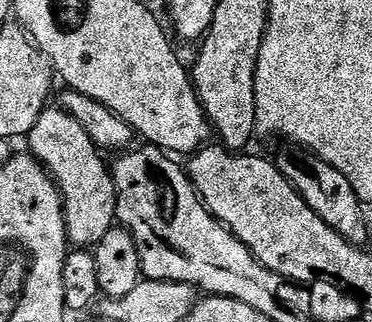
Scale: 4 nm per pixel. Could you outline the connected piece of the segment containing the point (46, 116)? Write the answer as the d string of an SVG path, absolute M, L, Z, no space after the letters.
M47 108L42 111L40 120L31 128L28 135L29 153L33 154L39 162L45 166L50 173L54 183L58 185L58 192L62 196L62 211L66 221L66 241L74 248L93 248L108 236L108 232L115 229L117 219L117 190L114 187L114 175L111 167L106 166L103 151L99 150L98 145L80 128L80 120L68 116L68 112L61 108Z

